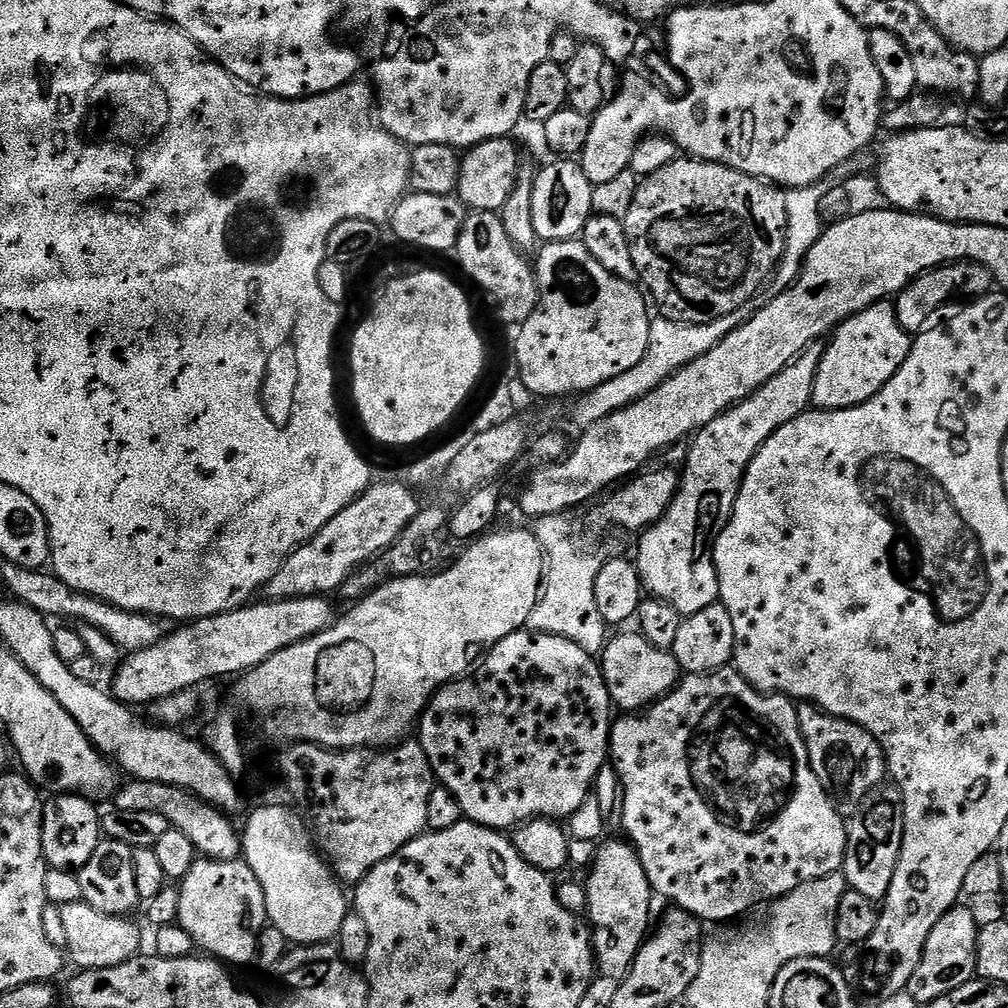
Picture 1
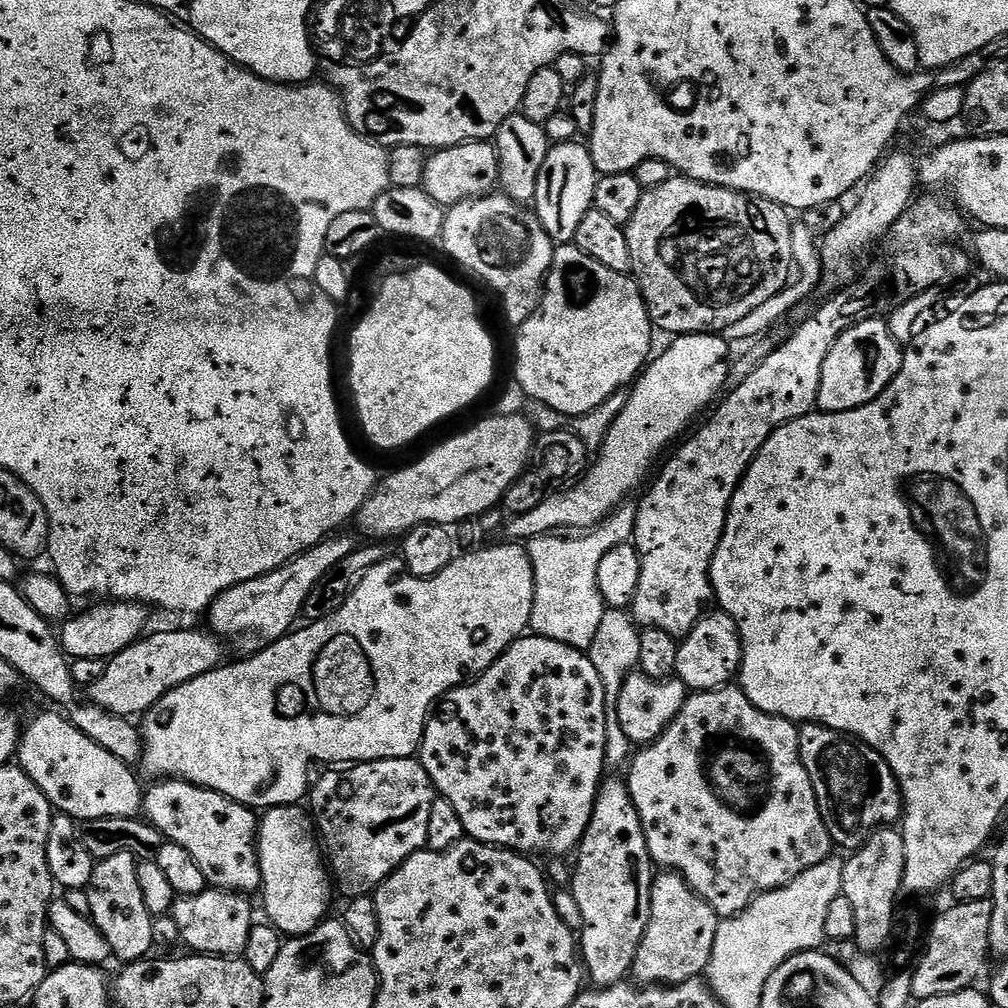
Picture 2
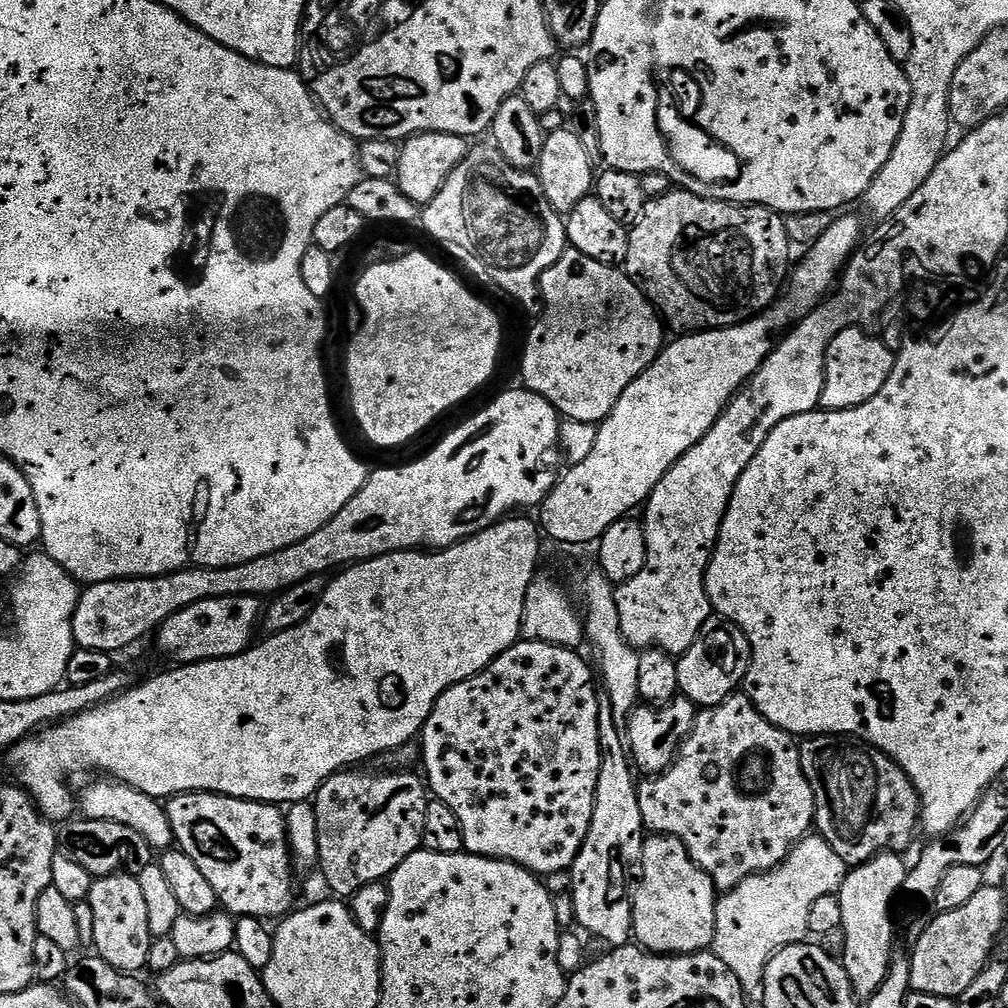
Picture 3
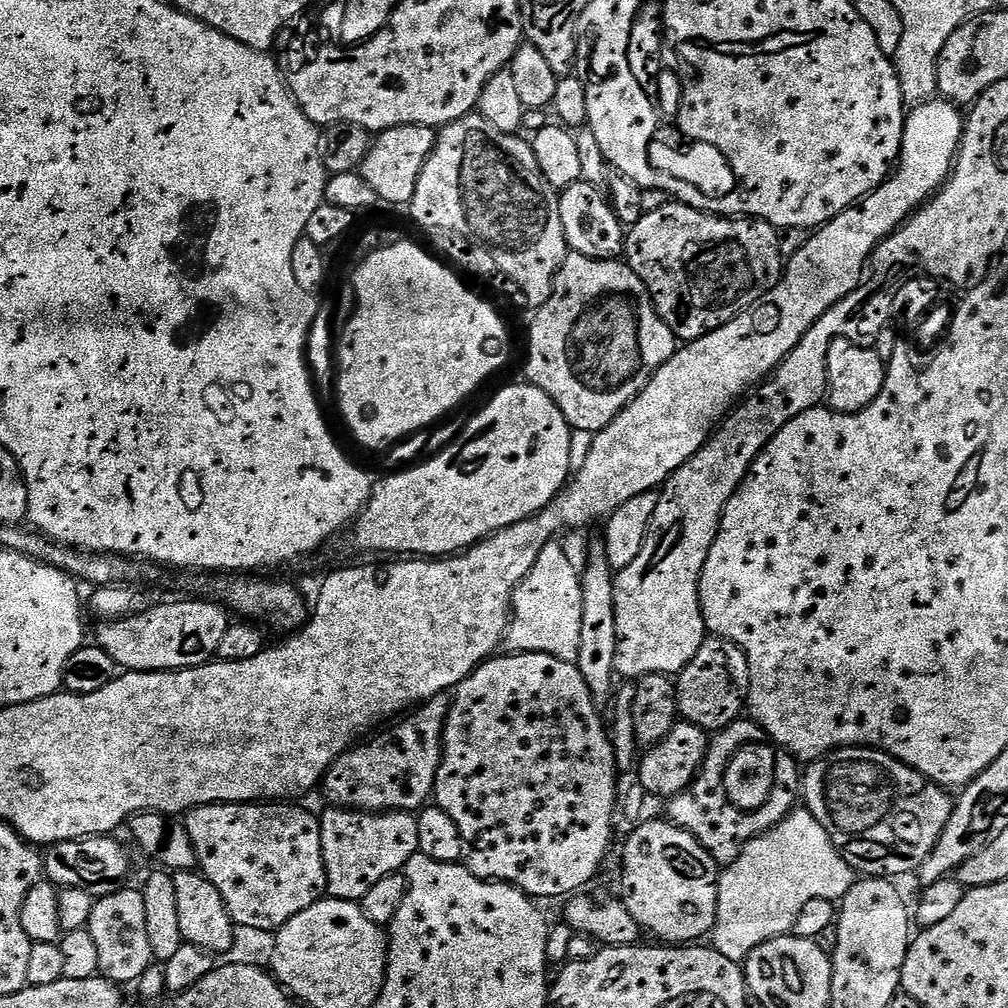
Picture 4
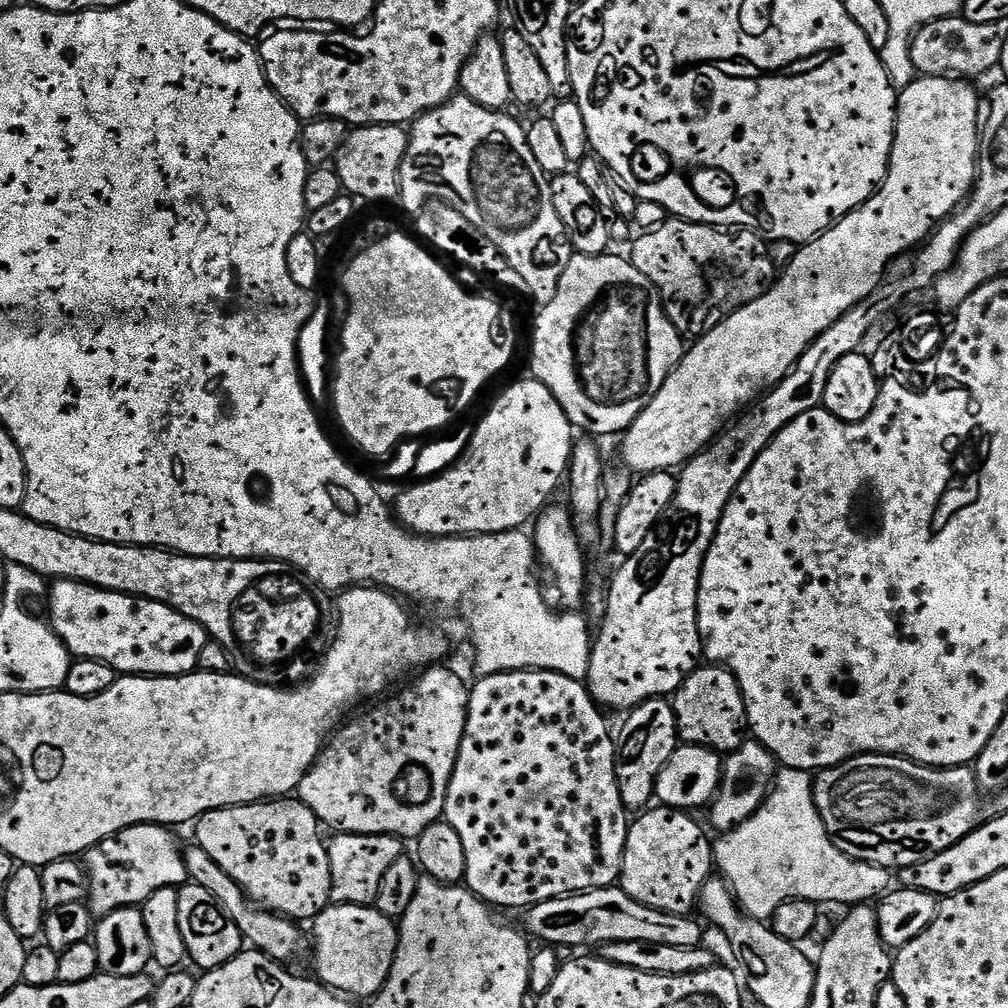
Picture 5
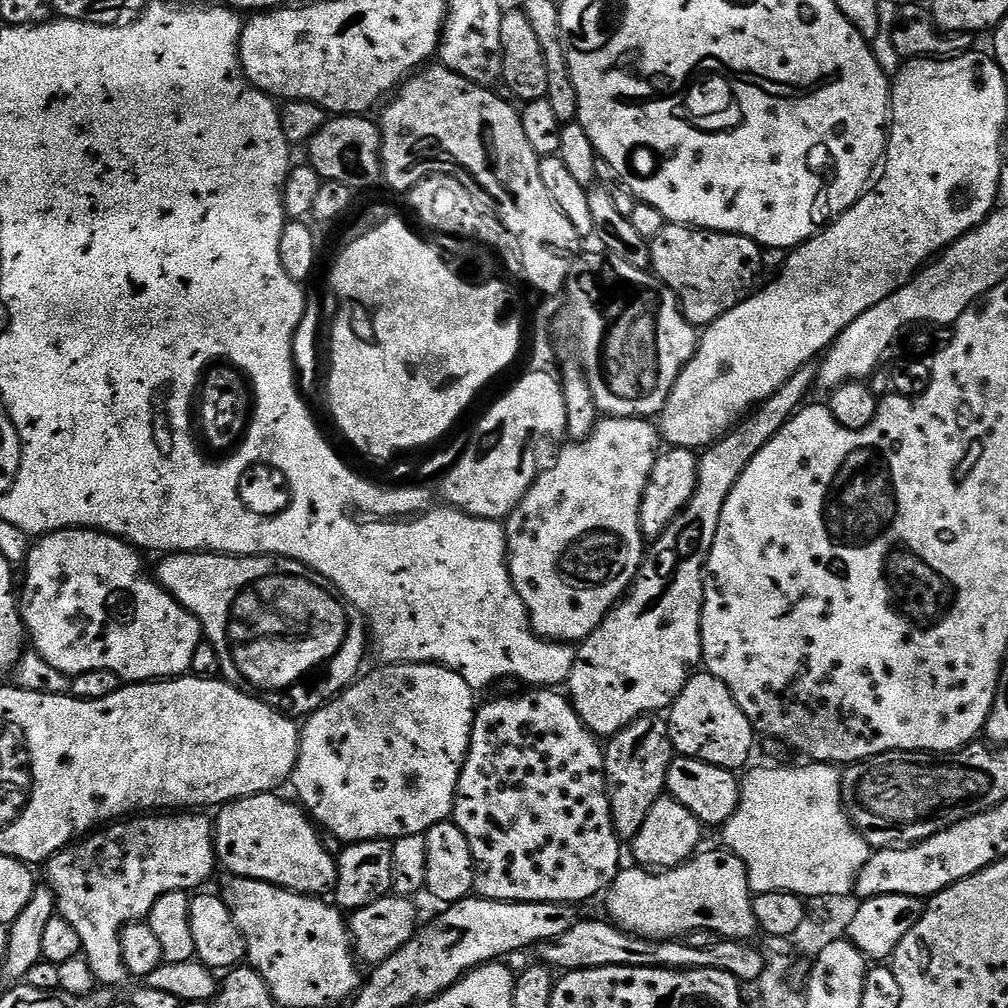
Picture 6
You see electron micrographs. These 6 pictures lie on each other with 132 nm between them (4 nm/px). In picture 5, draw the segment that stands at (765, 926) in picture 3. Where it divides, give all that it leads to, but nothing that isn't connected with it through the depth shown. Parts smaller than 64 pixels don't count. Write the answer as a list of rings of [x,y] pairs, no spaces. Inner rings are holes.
[[[781,767],[757,812],[715,841],[715,867],[725,872],[737,904],[753,920],[767,921],[787,900],[811,900],[817,906],[864,906],[893,887],[889,869],[850,858],[834,846],[816,809],[813,783],[813,773]]]

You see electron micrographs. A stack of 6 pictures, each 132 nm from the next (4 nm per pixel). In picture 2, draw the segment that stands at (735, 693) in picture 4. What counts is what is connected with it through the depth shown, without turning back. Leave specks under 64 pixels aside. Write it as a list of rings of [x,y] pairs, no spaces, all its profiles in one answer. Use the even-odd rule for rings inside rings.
[[[723,610],[715,611],[709,611],[701,616],[691,632],[678,644],[676,676],[692,692],[709,692],[715,688],[731,685],[740,671],[740,663],[744,657],[740,631],[734,618],[730,618],[730,614],[726,614]]]

